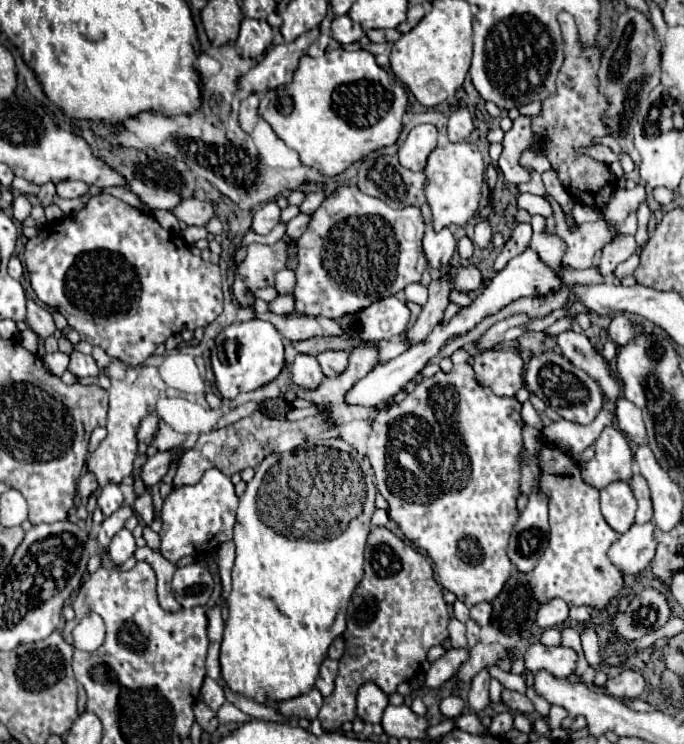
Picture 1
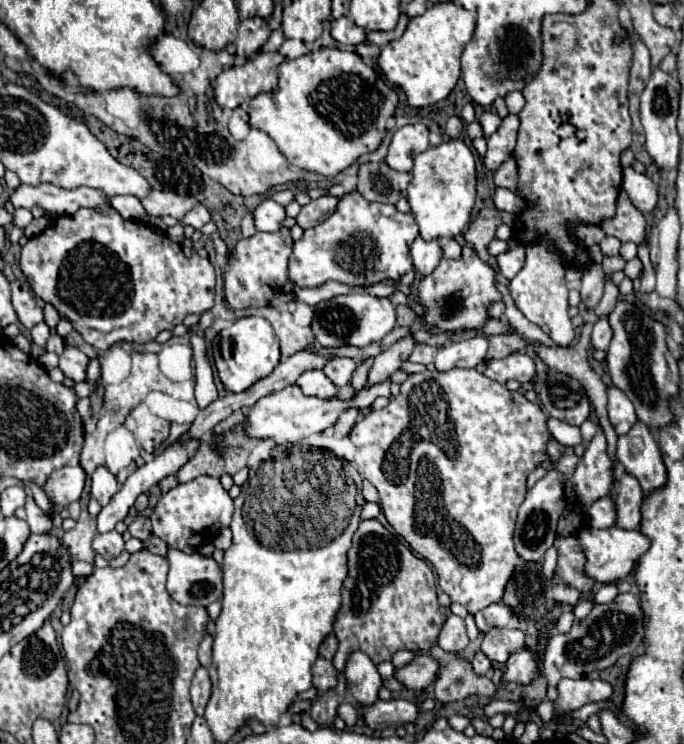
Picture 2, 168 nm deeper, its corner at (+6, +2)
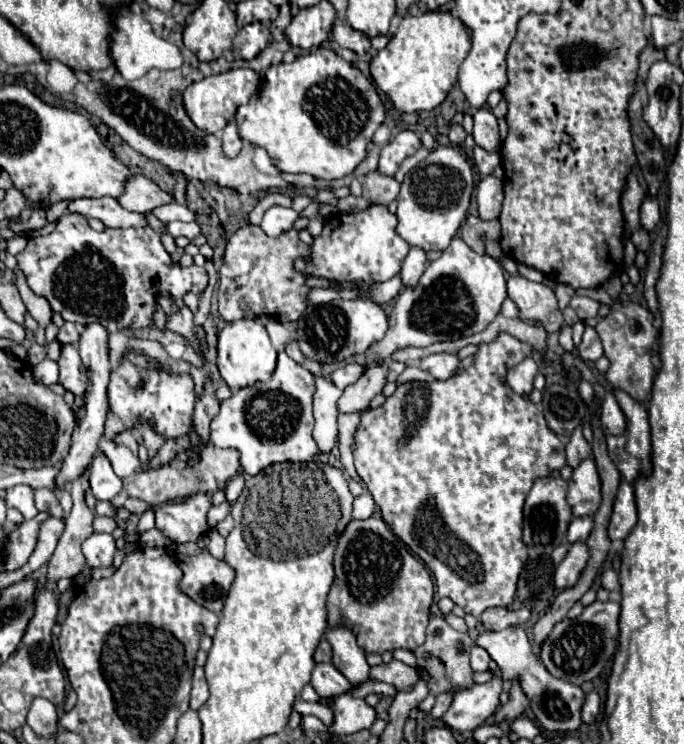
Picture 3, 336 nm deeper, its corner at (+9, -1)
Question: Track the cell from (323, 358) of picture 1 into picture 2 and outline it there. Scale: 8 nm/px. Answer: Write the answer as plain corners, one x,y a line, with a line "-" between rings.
334,357
330,363
326,363
324,367
324,373
326,377
336,385
336,387
342,387
346,385
352,375
356,371
356,361
354,359
348,359
348,357

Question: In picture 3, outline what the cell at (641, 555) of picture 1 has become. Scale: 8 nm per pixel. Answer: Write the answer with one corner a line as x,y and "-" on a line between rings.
575,542
575,544
571,544
571,550
567,552
565,560
555,570
555,586
559,590
575,586
577,580
579,580
579,576
587,568
589,558
591,558
591,550
589,550
587,542

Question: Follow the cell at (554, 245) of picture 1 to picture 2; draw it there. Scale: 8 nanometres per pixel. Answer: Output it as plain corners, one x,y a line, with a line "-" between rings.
540,243
526,245
526,263
522,271
510,281
510,295
516,307
524,313
526,319
536,323
544,333
552,337
552,341
560,347
568,347
574,339
574,325
568,317
568,289
564,281
566,263
560,255
548,251

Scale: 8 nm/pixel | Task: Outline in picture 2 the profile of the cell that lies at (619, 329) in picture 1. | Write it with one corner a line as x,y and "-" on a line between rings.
602,317
594,323
594,329
592,329
592,345
594,349
602,349
606,351
608,345
610,345
610,339
612,339
612,329
608,325
608,319

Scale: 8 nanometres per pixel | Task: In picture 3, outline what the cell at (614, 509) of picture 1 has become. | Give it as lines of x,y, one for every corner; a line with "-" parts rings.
579,516
573,518
567,530
567,540
577,542
577,540
587,540
593,530
593,516

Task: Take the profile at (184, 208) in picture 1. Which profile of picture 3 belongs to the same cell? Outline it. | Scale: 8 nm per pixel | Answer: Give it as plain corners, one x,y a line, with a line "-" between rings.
133,176
127,182
125,194
117,198
119,204
131,212
139,212
139,214
147,214
153,212
157,206
165,206
175,202
175,198
167,192
163,192
157,184
153,184
151,180
143,178
143,176

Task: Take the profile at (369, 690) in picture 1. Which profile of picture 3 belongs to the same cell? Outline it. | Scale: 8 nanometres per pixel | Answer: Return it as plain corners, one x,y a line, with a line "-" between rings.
335,628
327,632
327,640
333,646
333,666
353,684
361,686
369,680
369,664
365,652
359,648
349,628

